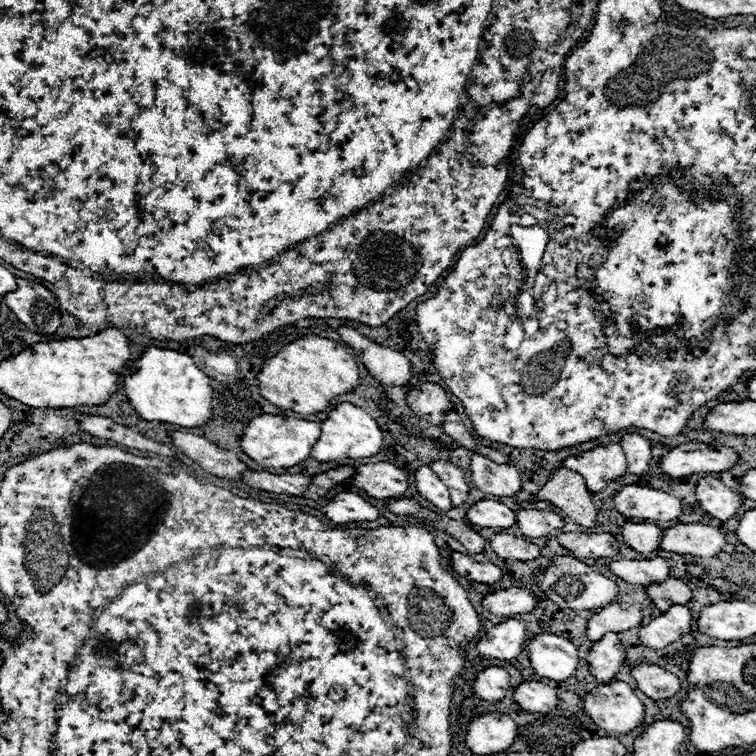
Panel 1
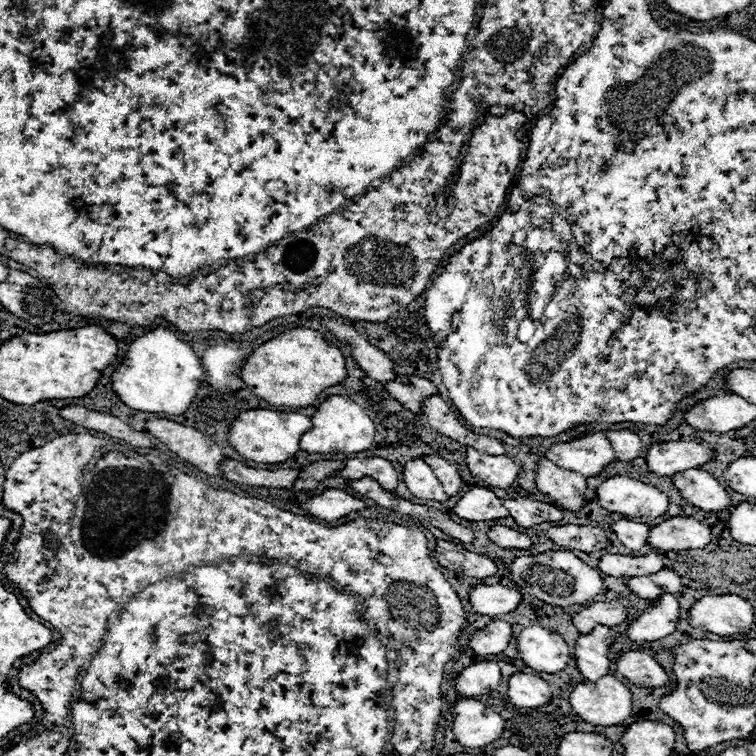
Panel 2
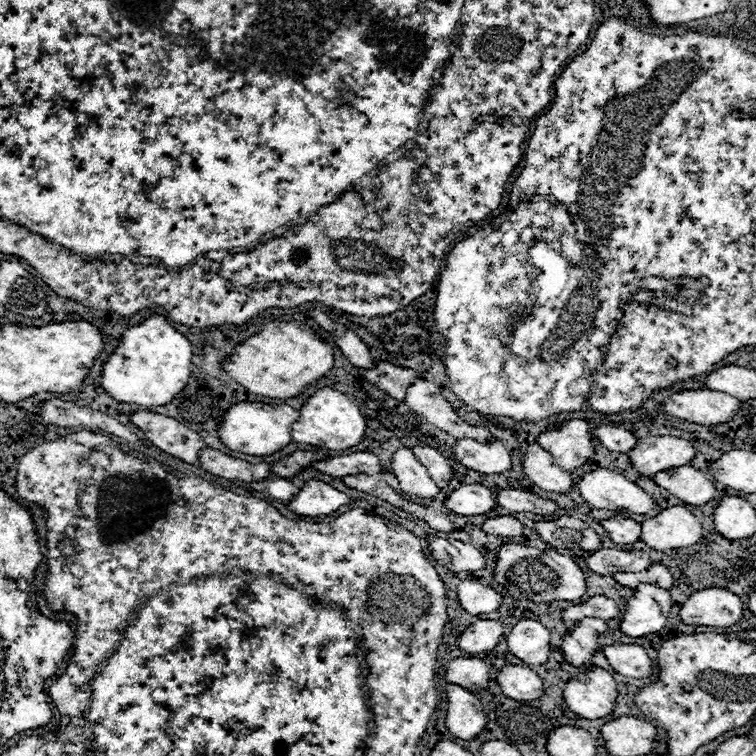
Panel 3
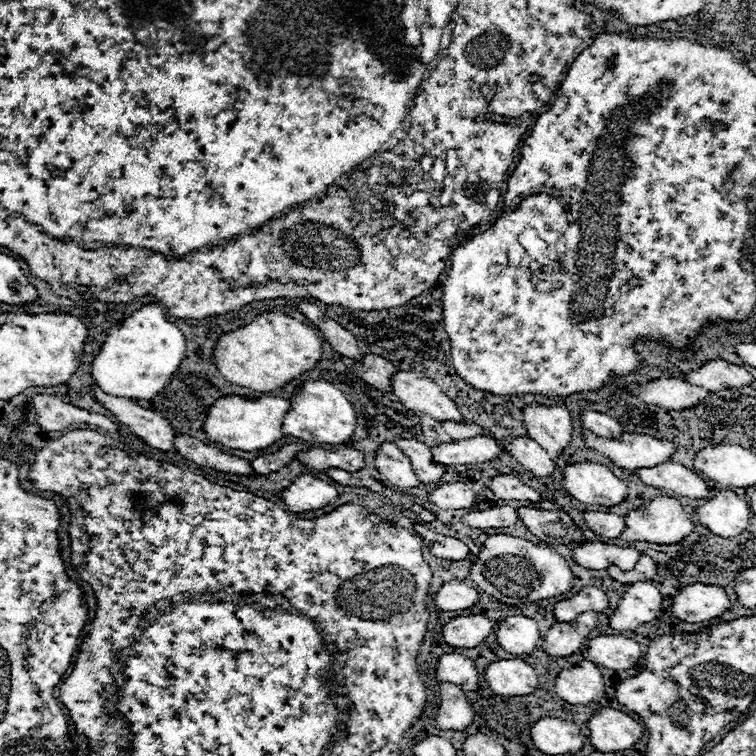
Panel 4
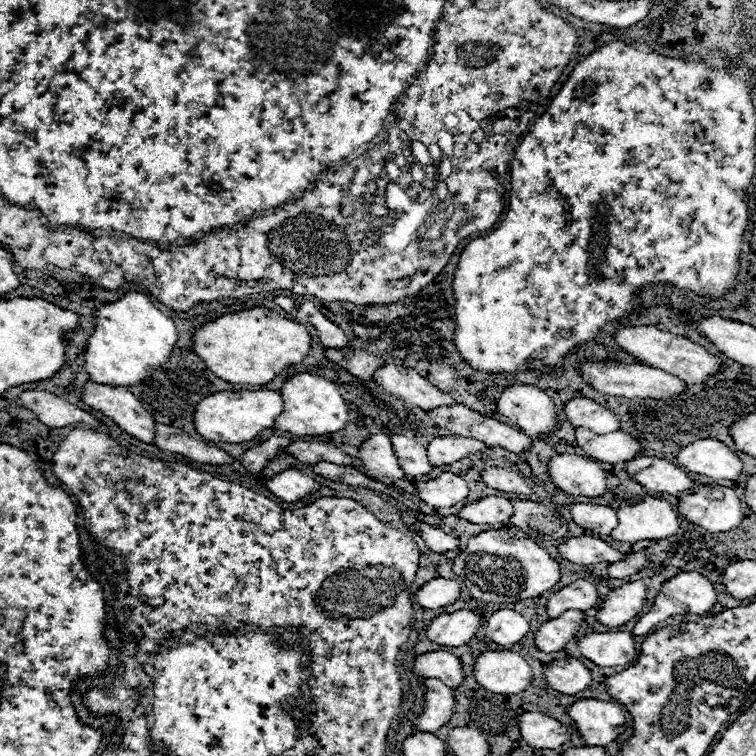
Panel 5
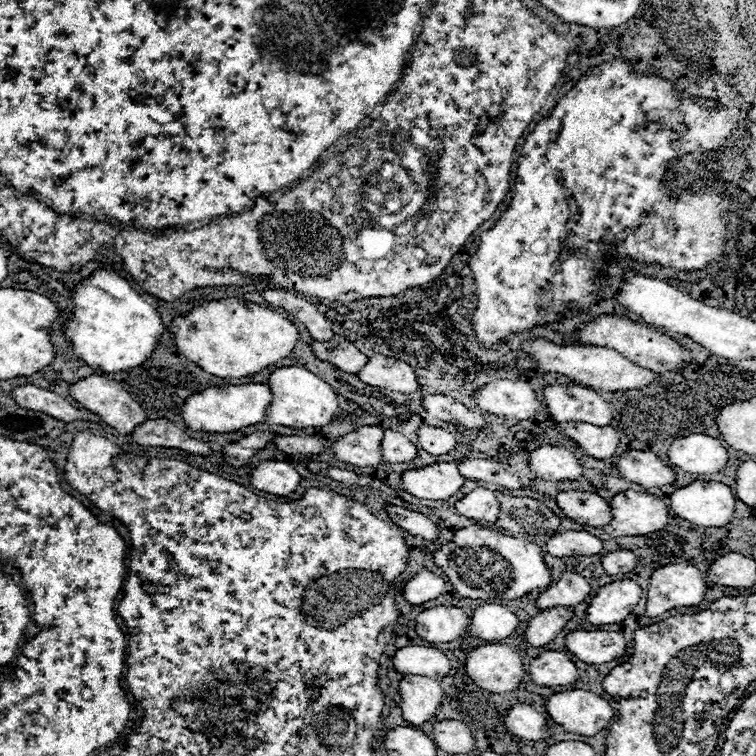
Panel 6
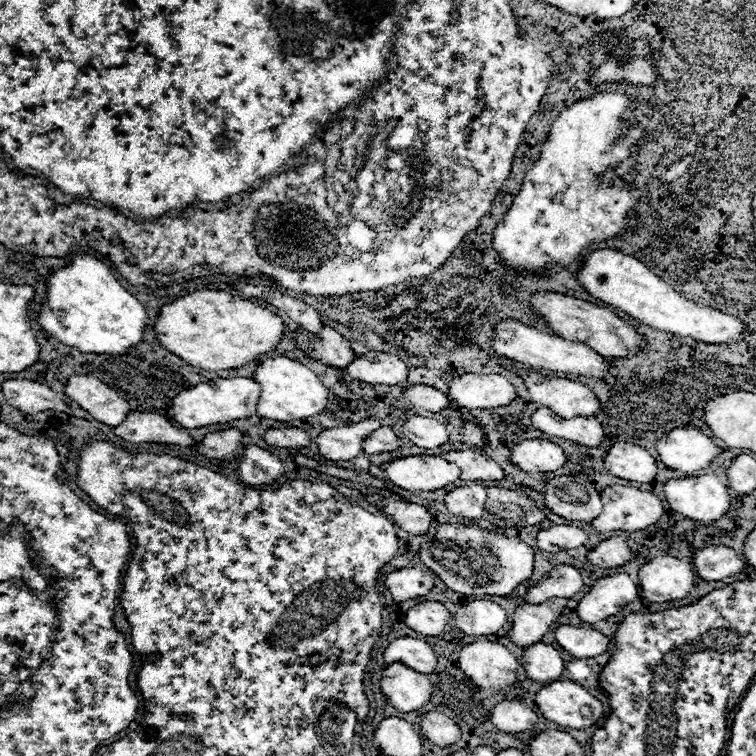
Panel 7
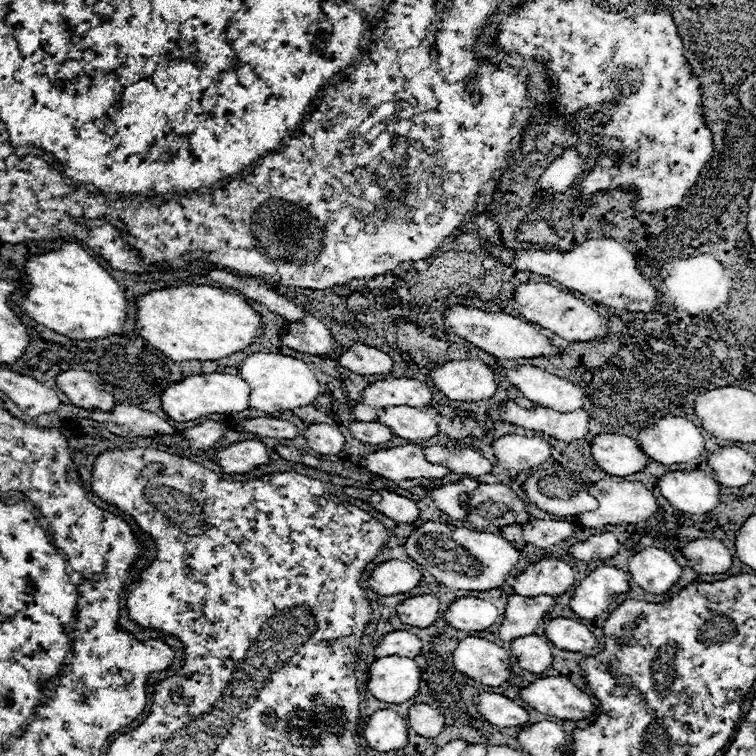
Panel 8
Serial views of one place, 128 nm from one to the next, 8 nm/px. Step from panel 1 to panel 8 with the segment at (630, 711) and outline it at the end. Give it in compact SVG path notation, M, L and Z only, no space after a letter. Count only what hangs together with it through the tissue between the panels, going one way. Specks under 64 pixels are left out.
M536 634L532 636L524 636L520 640L514 640L510 644L514 656L518 658L518 664L528 670L528 672L534 672L534 674L544 674L552 668L552 662L554 662L554 656L552 656L552 650L550 646L538 638Z

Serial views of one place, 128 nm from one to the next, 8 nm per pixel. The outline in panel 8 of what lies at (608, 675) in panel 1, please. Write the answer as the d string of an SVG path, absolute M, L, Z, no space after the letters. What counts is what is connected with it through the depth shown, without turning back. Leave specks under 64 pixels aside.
M510 596L502 626L498 630L500 640L512 642L516 638L534 634L540 626L540 620L556 606L556 600L552 596L536 596L536 598L524 598L524 596Z

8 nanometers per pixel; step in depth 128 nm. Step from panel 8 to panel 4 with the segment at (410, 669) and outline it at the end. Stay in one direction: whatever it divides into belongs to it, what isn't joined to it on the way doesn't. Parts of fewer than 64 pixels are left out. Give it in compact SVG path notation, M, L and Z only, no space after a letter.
M440 684L440 710L436 728L438 730L464 730L474 722L474 710L466 698L466 692L454 684Z

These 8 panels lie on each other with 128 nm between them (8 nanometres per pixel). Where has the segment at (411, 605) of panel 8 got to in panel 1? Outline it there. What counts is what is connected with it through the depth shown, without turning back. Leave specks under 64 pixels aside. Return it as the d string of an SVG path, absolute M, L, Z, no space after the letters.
M508 618L486 632L478 642L478 652L494 660L514 660L526 646L528 630L524 622Z

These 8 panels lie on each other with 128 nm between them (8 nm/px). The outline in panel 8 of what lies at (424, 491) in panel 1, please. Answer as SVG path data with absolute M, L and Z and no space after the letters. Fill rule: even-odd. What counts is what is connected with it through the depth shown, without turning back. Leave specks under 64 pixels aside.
M364 403L358 404L354 409L354 413L356 419L362 422L378 422L378 418L376 418L376 410L374 408L370 408L370 406L366 406ZM312 424L306 432L304 432L304 438L308 442L308 446L318 452L318 454L328 454L328 456L334 456L338 452L342 452L344 444L346 444L346 438L344 434L334 428L334 426L328 426L328 424Z

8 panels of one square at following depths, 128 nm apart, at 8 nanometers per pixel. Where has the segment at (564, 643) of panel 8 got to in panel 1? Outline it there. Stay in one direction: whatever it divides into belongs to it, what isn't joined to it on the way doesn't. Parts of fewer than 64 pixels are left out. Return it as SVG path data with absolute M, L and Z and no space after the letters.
M636 664L632 666L632 678L638 682L638 688L652 700L668 700L680 692L680 680L654 664Z

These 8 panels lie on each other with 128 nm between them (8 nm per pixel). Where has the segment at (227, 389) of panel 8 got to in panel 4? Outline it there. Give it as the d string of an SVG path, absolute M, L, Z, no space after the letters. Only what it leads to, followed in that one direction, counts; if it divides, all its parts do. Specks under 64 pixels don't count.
M226 396L224 400L220 398L220 402L216 402L216 406L212 406L206 422L204 422L204 432L208 434L210 440L228 446L228 448L236 448L236 450L244 450L244 452L254 452L254 450L262 450L272 446L274 442L278 442L284 434L282 434L282 422L284 416L290 410L290 402L276 398L276 396L262 396L262 398L246 398L246 396Z

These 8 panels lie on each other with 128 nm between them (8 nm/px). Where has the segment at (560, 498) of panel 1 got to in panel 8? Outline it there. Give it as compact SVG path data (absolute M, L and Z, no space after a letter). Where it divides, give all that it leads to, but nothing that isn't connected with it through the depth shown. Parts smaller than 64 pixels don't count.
M392 378L378 380L368 386L362 394L364 404L372 408L390 408L390 406L412 406L422 408L432 400L432 388L426 382L412 378Z

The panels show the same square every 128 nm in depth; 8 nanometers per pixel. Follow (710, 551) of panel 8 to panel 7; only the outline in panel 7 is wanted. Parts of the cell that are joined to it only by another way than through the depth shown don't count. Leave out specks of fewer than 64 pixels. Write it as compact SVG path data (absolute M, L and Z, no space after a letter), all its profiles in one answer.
M706 546L694 554L694 570L706 582L730 578L744 570L744 560L726 546Z

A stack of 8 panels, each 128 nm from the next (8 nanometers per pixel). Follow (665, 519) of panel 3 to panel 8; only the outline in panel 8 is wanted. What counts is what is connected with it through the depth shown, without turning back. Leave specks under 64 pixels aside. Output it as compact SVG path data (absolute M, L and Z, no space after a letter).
M600 480L590 486L590 494L600 502L598 510L580 514L578 520L588 526L588 528L600 528L608 524L640 524L646 522L656 510L658 510L658 500L656 496L640 482L626 482L626 480Z

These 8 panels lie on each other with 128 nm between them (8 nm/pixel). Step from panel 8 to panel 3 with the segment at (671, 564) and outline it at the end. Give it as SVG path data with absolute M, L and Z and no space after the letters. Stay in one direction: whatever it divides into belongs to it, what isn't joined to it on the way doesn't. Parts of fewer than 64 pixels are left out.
M708 588L694 592L680 608L680 618L690 626L730 628L744 614L742 600L724 588Z

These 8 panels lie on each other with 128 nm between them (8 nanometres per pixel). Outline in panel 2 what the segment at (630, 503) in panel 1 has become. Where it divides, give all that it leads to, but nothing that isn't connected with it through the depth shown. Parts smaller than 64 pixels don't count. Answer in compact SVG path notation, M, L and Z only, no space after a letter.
M626 476L608 478L600 484L596 494L602 508L624 516L658 518L666 514L670 506L670 498L664 492Z

